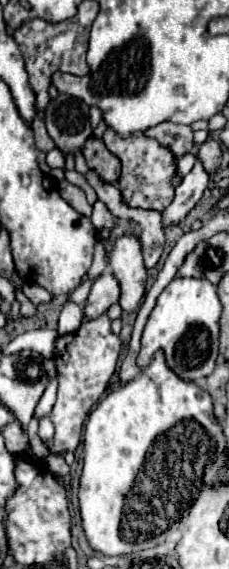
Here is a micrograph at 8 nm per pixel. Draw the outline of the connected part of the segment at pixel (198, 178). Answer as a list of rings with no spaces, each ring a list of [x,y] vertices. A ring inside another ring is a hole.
[[[196,159],[192,171],[188,175],[184,175],[180,187],[176,189],[174,201],[162,213],[162,223],[164,225],[180,223],[188,215],[188,211],[200,201],[206,185],[208,185],[208,173],[206,173],[202,161]]]

